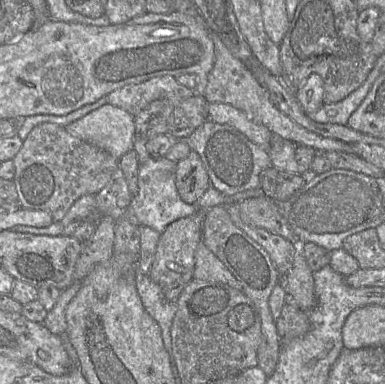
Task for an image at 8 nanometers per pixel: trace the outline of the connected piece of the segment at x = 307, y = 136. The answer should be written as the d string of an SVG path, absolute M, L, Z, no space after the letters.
M212 33L215 58L212 69L207 76L204 97L208 103L226 103L238 108L254 122L263 124L274 136L290 140L296 145L305 145L314 148L317 152L339 151L353 154L353 144L338 139L324 137L299 125L288 115L280 111L271 101L268 92L257 82L251 71L239 59L235 58L220 38Z

